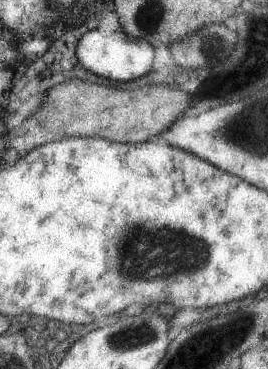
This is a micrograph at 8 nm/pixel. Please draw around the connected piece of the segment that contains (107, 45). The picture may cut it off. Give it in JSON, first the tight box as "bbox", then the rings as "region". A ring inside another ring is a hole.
{"bbox":[76,29,154,82],"region":[[[96,29],[89,30],[78,40],[76,48],[76,62],[81,68],[114,82],[128,82],[150,72],[152,60],[154,48],[146,40],[136,40],[132,36],[126,36],[122,31],[100,34]]]}

